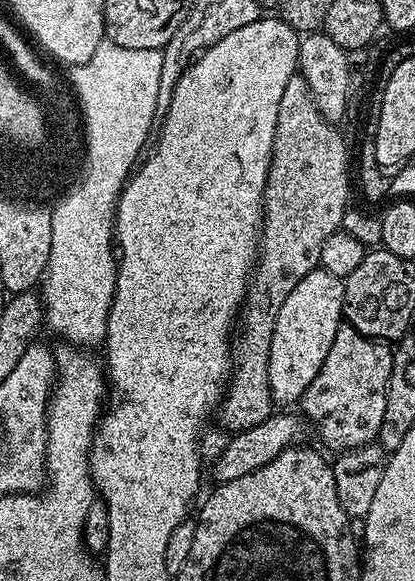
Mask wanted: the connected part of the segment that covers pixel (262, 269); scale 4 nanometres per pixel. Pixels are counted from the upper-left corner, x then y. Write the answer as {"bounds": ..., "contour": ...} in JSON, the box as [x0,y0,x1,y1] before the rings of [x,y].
{"bounds":[220,73,350,432],"contour":[[[294,73],[284,88],[284,96],[280,96],[274,159],[270,161],[262,201],[262,239],[258,242],[258,260],[248,283],[244,309],[240,314],[240,329],[232,346],[232,373],[220,403],[221,425],[227,431],[237,432],[258,426],[275,409],[276,403],[268,384],[268,366],[276,316],[280,316],[280,308],[284,300],[288,300],[288,292],[292,292],[292,288],[296,288],[296,284],[300,284],[308,272],[319,269],[320,248],[324,248],[324,240],[328,240],[328,236],[340,229],[342,217],[348,208],[349,202],[346,201],[350,198],[350,154],[346,151],[346,142],[338,129],[335,123],[329,122],[320,112],[308,88],[308,80],[304,80],[302,74]]]}

